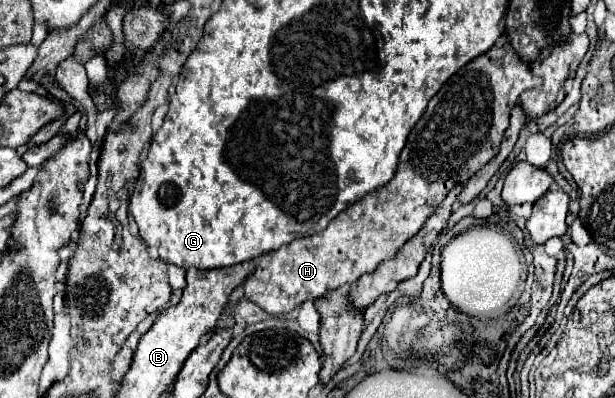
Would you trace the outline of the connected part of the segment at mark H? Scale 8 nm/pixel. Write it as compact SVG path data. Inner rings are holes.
M509 44L493 46L489 52L465 64L465 68L451 76L449 82L429 100L425 114L409 134L411 146L407 140L399 158L399 170L393 176L393 180L377 188L375 192L367 194L357 204L351 204L345 210L349 220L333 220L323 232L293 240L291 244L285 244L259 257L257 268L243 282L243 296L259 304L269 314L287 314L293 308L301 306L305 300L315 300L331 288L355 284L363 274L373 272L379 262L393 258L395 252L421 230L425 220L445 200L453 184L467 182L499 152L499 144L509 126L511 108L519 100L521 92L537 84L539 82L535 82L529 64L521 64L521 60L517 60L517 54L513 52L513 48L509 48Z

